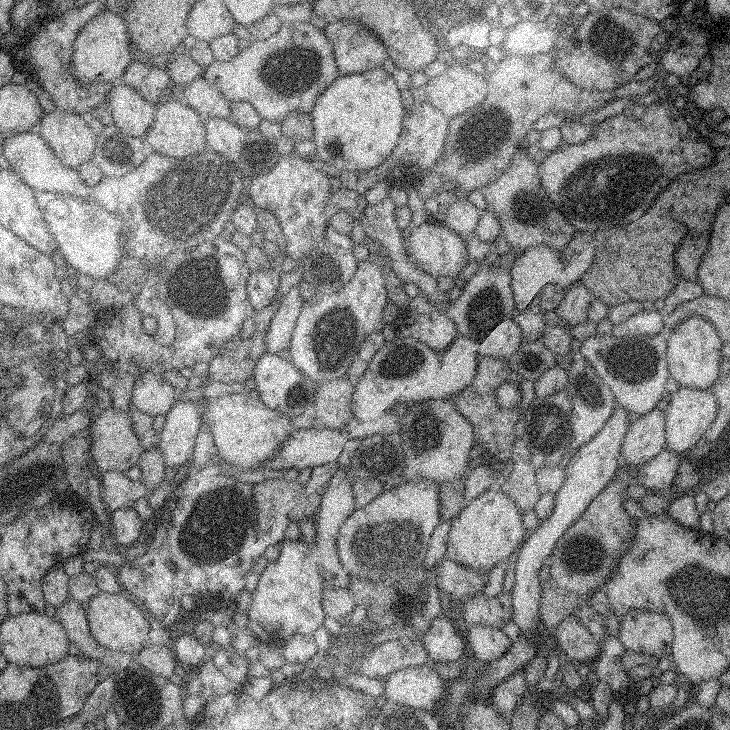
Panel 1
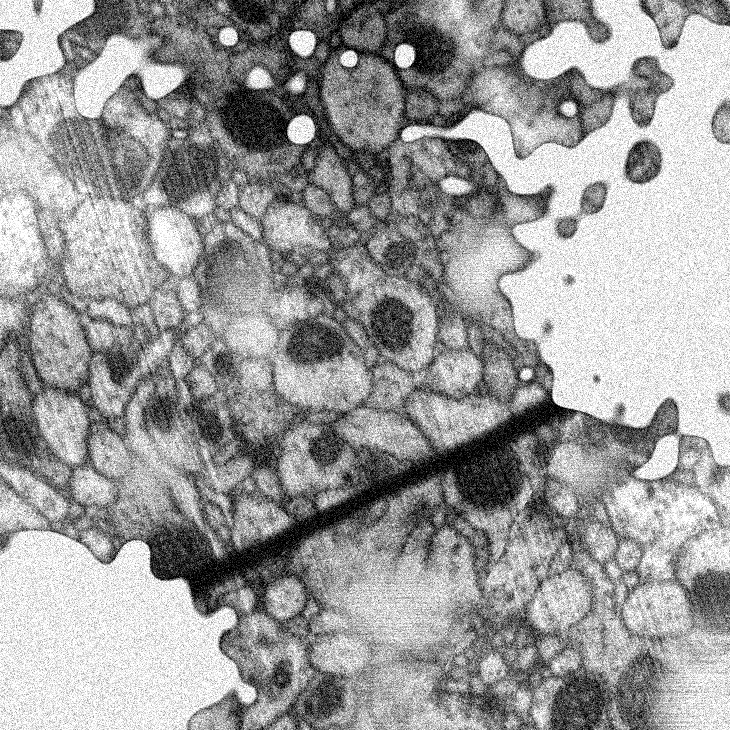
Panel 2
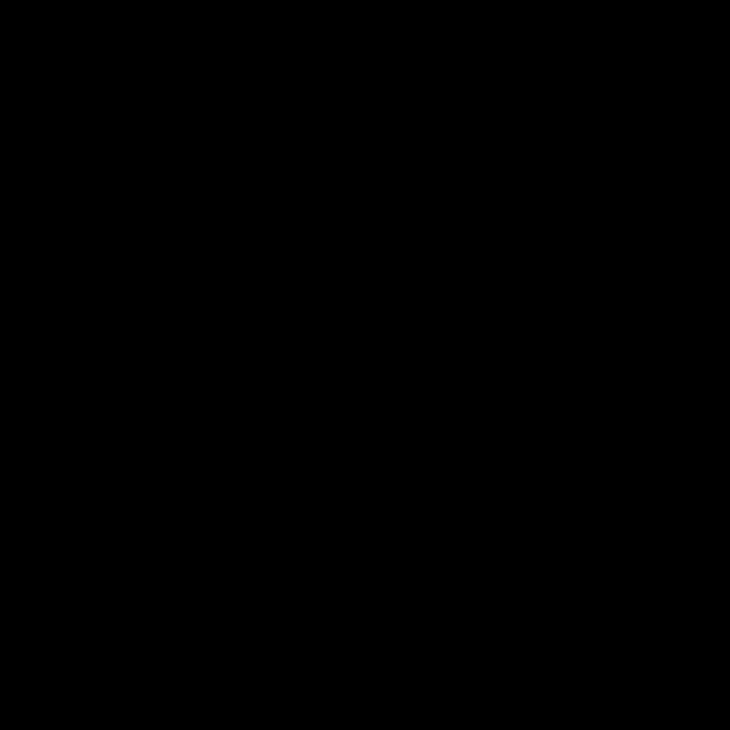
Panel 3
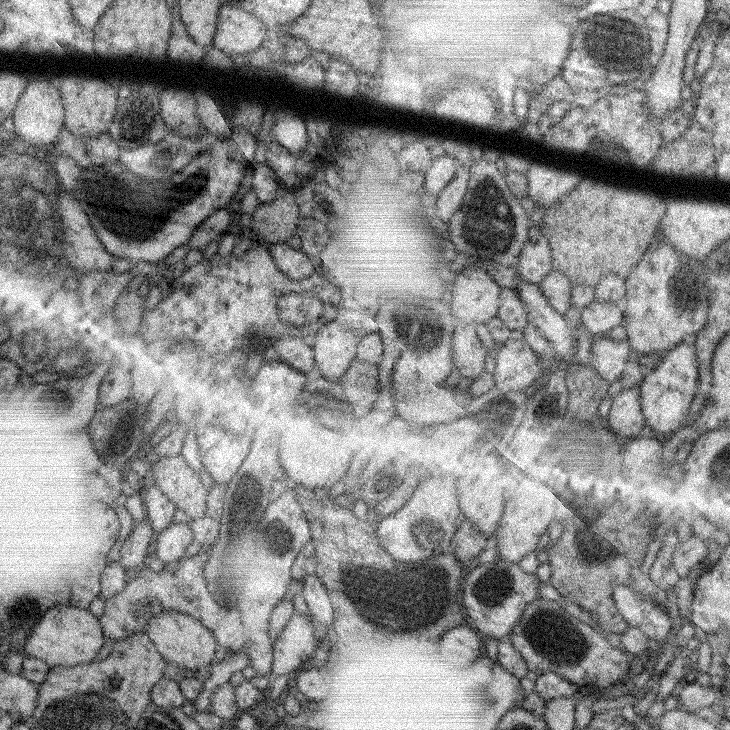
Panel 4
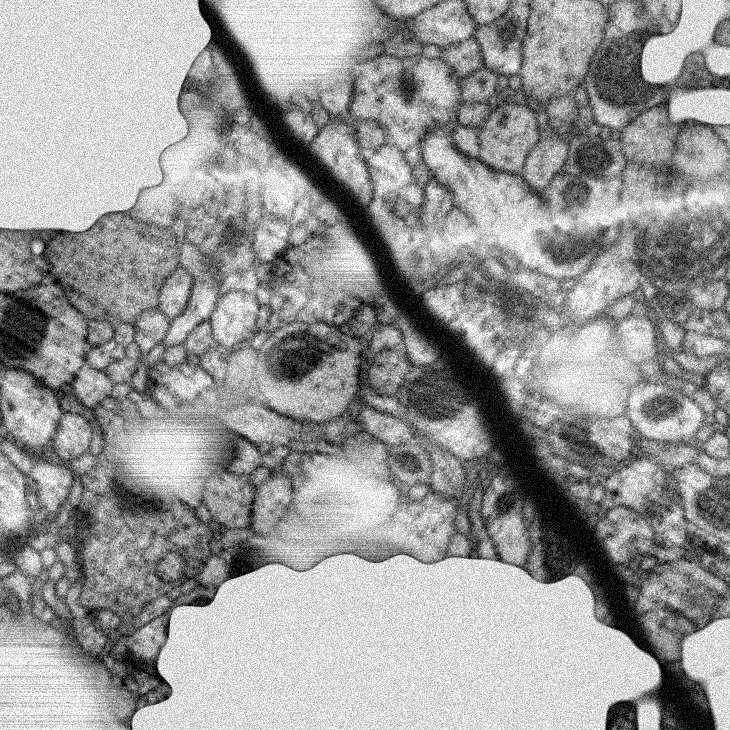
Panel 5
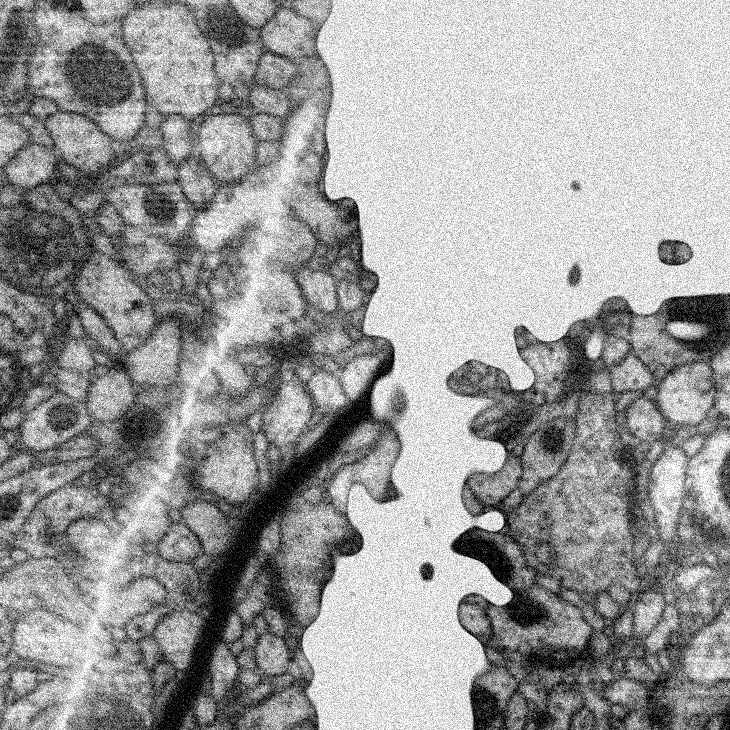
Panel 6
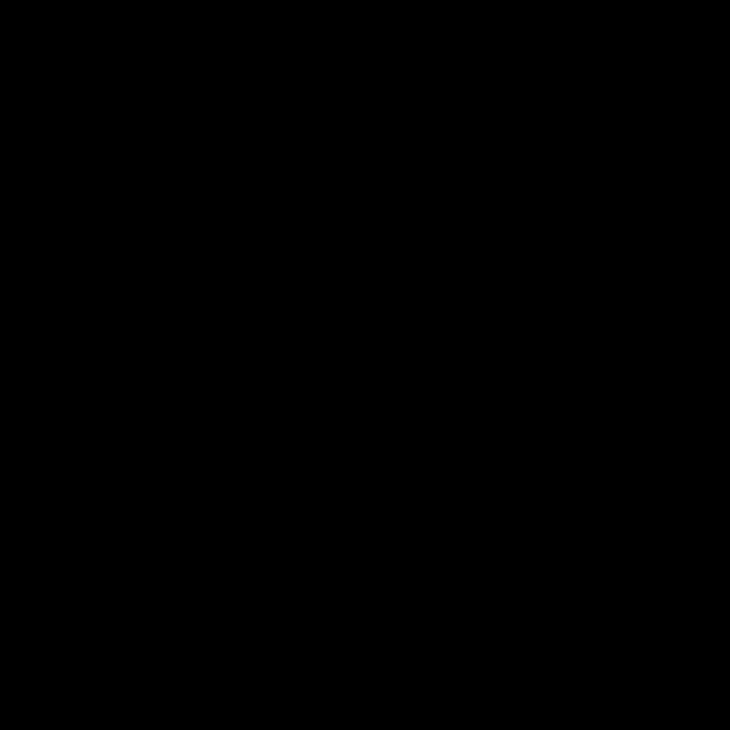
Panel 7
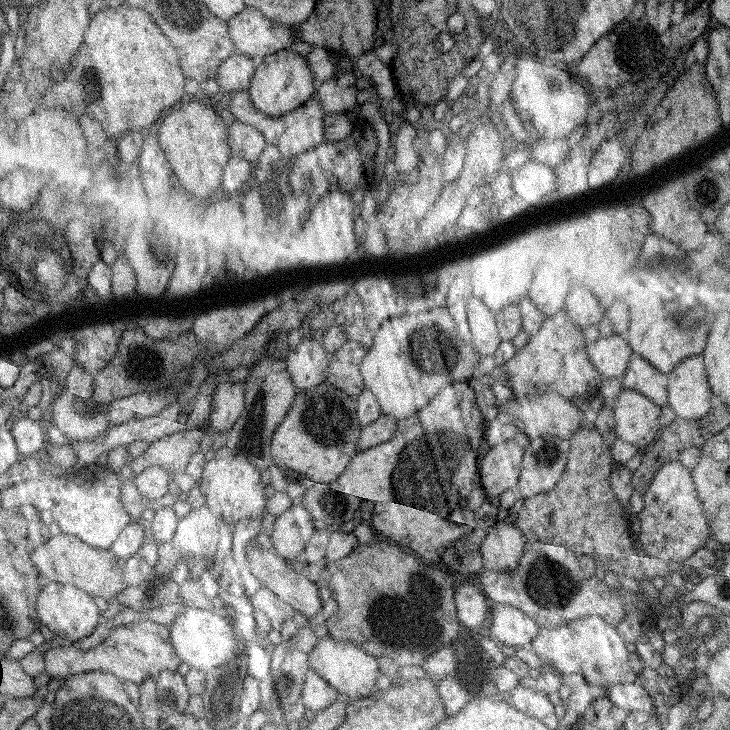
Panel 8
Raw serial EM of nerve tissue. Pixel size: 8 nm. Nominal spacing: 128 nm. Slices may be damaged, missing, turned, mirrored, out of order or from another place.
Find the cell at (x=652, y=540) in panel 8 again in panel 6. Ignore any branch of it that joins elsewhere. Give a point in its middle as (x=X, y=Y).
(x=666, y=492)

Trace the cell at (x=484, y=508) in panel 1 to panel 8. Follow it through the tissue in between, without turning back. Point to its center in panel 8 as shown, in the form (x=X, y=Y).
(x=501, y=467)

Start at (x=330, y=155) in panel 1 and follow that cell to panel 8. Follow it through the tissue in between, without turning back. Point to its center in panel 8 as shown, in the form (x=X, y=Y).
(x=330, y=234)

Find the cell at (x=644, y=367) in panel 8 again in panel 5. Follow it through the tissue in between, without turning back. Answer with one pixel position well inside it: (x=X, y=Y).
(x=89, y=386)

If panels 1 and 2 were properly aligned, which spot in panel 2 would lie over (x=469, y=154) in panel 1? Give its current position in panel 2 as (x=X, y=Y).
(x=250, y=127)

